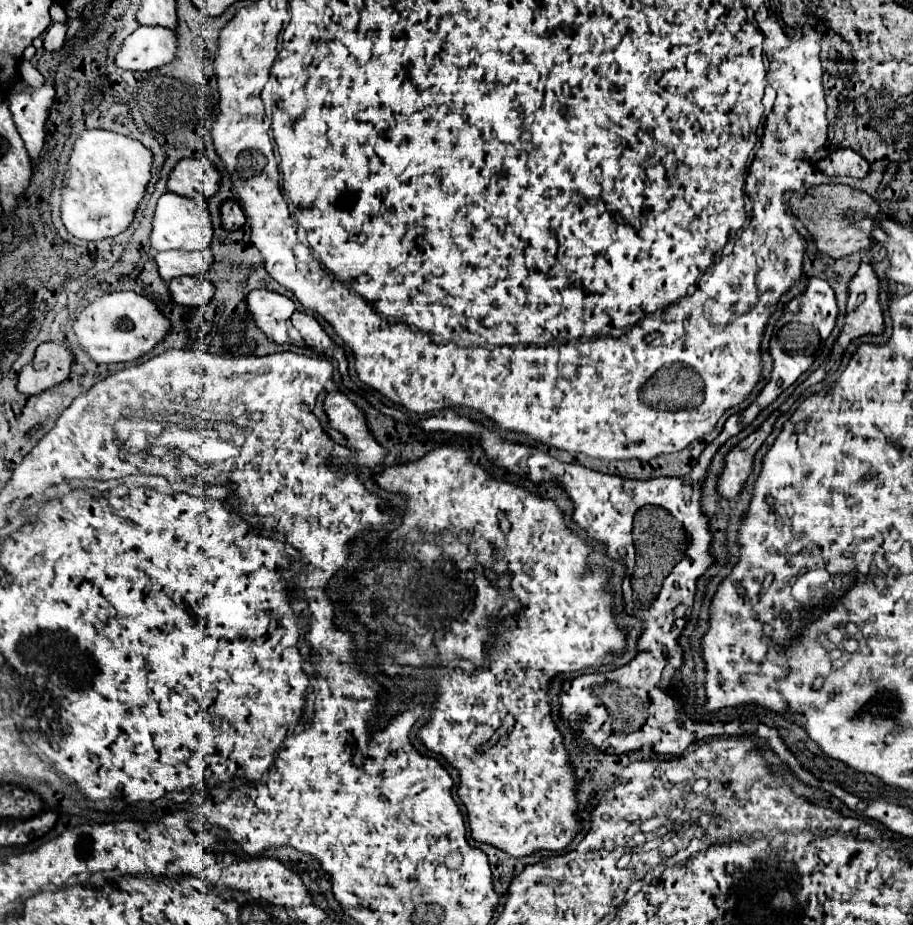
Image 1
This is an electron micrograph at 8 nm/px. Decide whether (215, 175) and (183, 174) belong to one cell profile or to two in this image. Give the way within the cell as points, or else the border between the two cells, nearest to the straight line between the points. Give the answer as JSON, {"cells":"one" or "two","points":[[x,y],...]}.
{"cells":"one","points":[[205,164]]}

